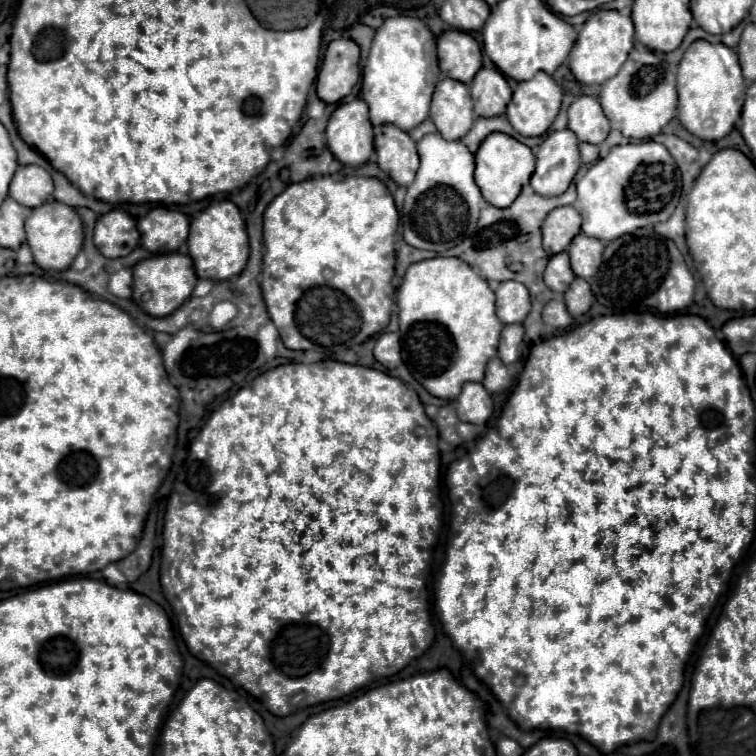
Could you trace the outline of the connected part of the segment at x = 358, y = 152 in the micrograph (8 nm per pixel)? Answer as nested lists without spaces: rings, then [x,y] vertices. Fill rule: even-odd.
[[[363,99],[341,103],[327,123],[327,147],[349,167],[367,163],[373,153],[373,129],[369,109]]]

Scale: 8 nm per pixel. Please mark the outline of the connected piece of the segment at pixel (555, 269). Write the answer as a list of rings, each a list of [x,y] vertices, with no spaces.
[[[565,251],[559,255],[551,255],[545,269],[545,285],[551,291],[565,293],[565,289],[571,285],[573,279],[575,279],[575,273],[569,267],[569,255]]]

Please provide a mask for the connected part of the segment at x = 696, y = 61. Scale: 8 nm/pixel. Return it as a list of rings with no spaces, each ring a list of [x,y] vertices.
[[[695,41],[683,55],[679,71],[675,73],[677,107],[675,117],[681,125],[699,139],[717,141],[731,133],[735,127],[745,95],[745,79],[741,75],[737,53],[723,43]]]

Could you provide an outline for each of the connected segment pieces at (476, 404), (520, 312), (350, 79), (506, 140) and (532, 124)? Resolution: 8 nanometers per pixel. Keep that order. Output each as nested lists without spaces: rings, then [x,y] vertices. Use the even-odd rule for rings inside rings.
[[[465,383],[457,397],[457,415],[465,423],[483,425],[493,415],[493,399],[481,383]]]
[[[503,281],[497,295],[497,317],[503,323],[523,323],[531,309],[531,297],[523,283],[519,281]]]
[[[335,39],[327,45],[319,77],[317,95],[325,103],[337,103],[351,93],[359,81],[361,49],[353,39]]]
[[[503,133],[487,135],[487,139],[483,139],[479,151],[475,153],[475,183],[481,189],[487,203],[501,207],[501,209],[509,207],[517,199],[517,195],[521,193],[521,187],[525,183],[529,183],[533,169],[535,169],[533,151],[527,145],[523,145],[517,139],[503,135]]]
[[[539,71],[531,81],[523,81],[515,87],[513,91],[513,99],[507,105],[507,119],[513,125],[513,129],[525,137],[537,137],[543,135],[549,125],[553,123],[553,119],[557,117],[559,109],[561,109],[561,97],[563,91],[561,87],[553,81],[553,77],[549,77],[547,73]]]

